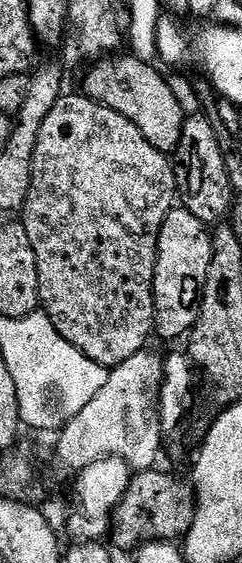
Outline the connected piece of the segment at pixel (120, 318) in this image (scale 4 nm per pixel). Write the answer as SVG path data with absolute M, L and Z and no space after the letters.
M65 93L60 96L58 105L50 109L50 117L42 125L42 133L38 133L38 145L34 149L34 165L32 166L32 180L30 193L24 202L22 222L26 229L26 237L30 237L34 255L37 258L38 285L40 286L40 303L43 311L49 315L58 332L70 343L76 346L91 361L96 361L109 369L122 365L122 361L130 361L134 353L145 350L149 346L148 338L153 338L156 326L156 310L154 309L154 273L156 272L156 250L158 237L166 217L172 212L177 202L176 173L174 163L169 156L164 155L122 113L114 113L114 109L106 109L101 103L95 103L83 93L71 95Z

